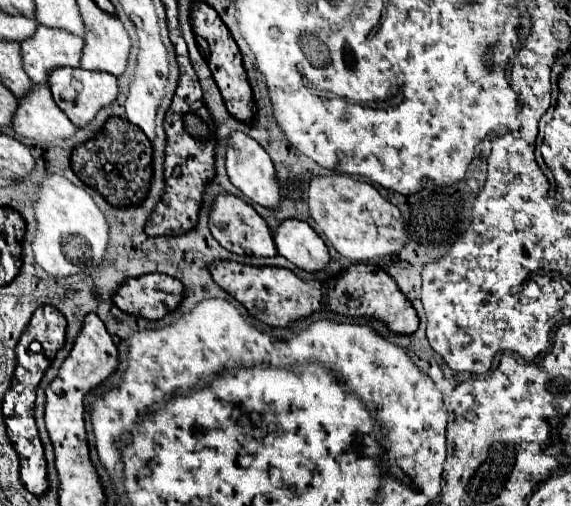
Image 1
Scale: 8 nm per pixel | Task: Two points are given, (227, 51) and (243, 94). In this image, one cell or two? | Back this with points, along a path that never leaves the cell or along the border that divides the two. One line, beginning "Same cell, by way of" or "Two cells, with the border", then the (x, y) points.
Same cell, by way of (232, 71)

